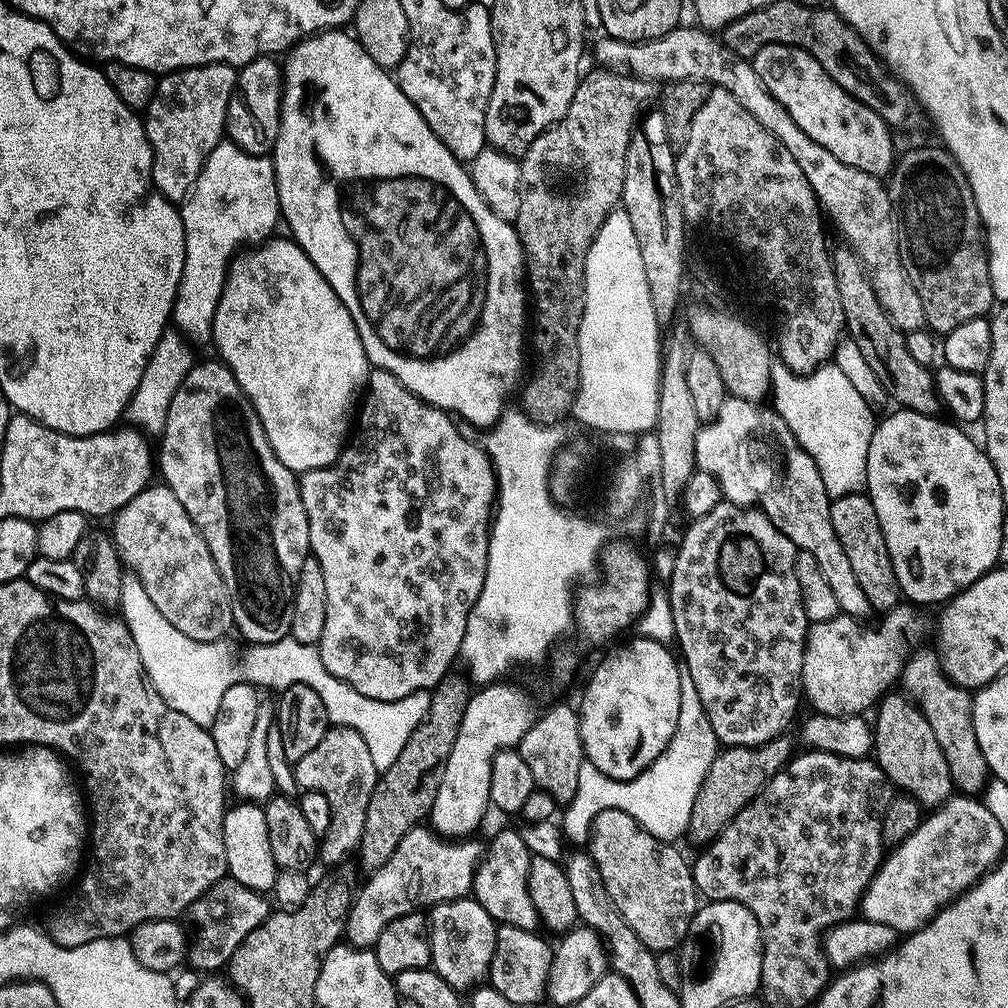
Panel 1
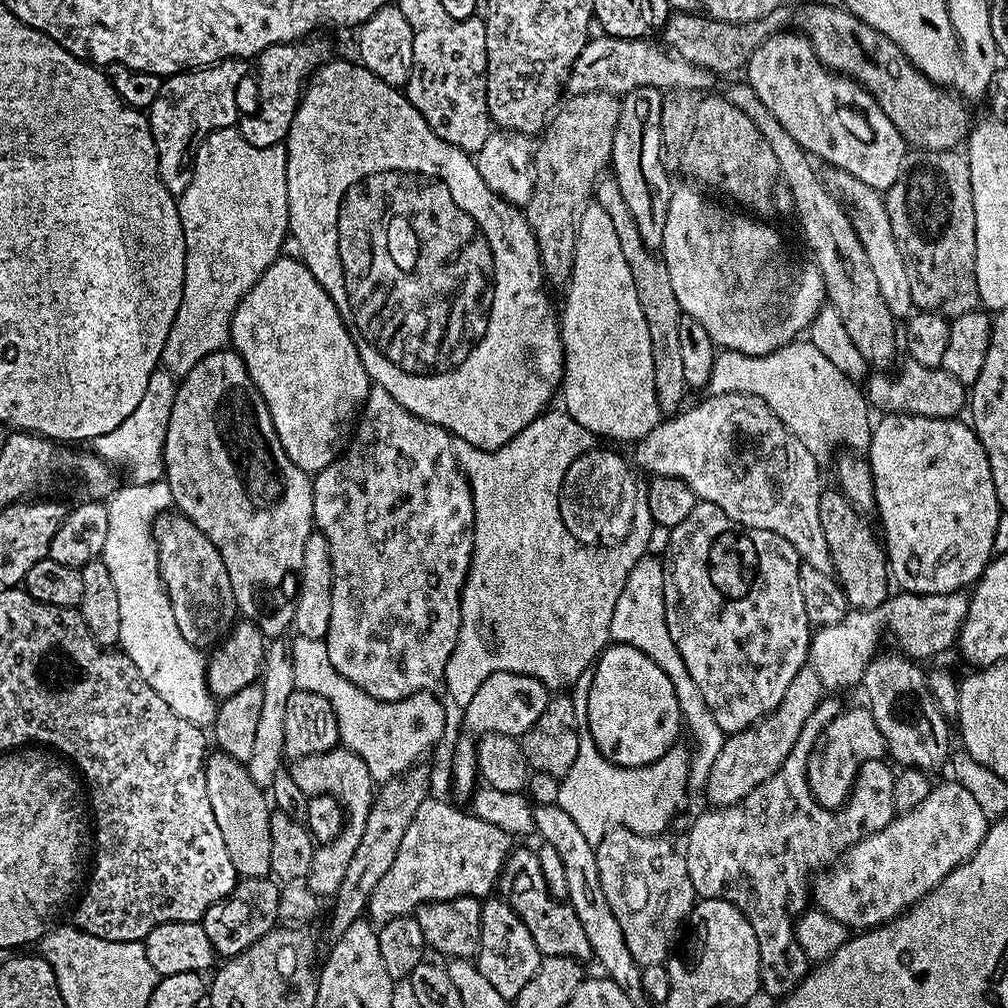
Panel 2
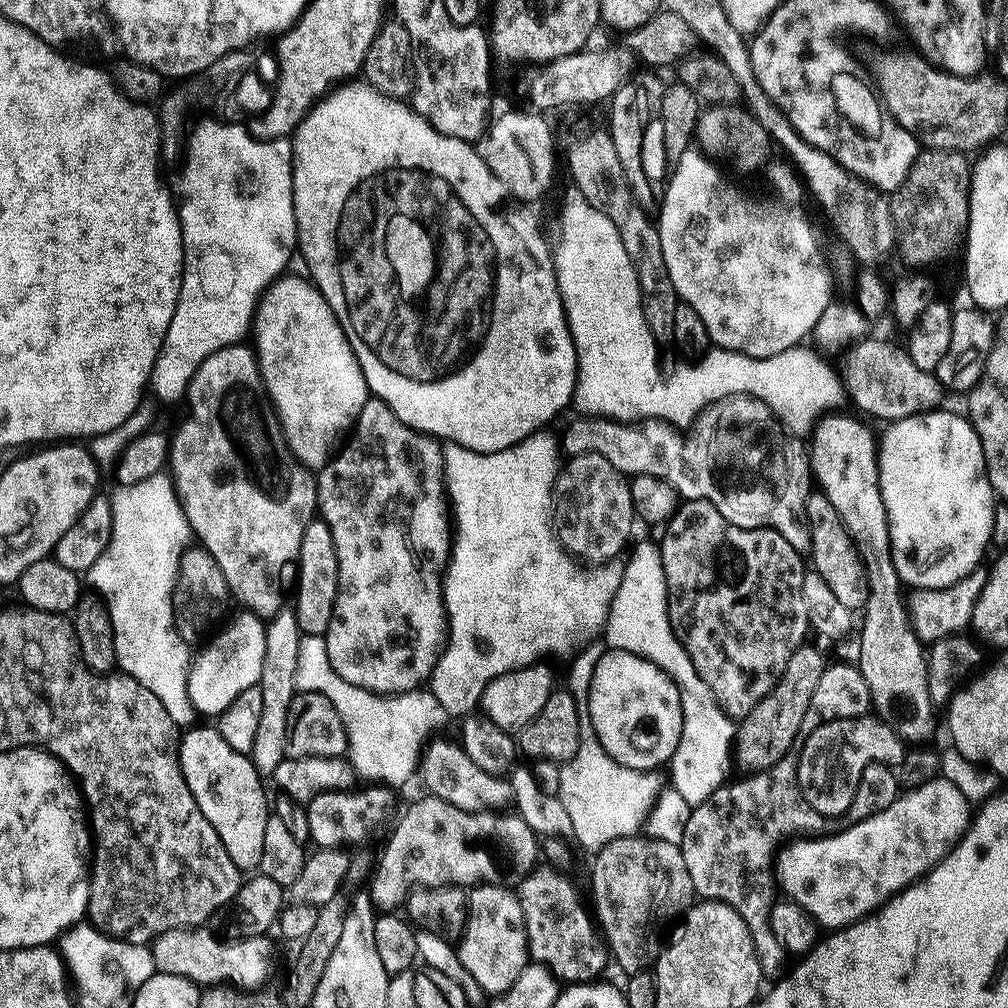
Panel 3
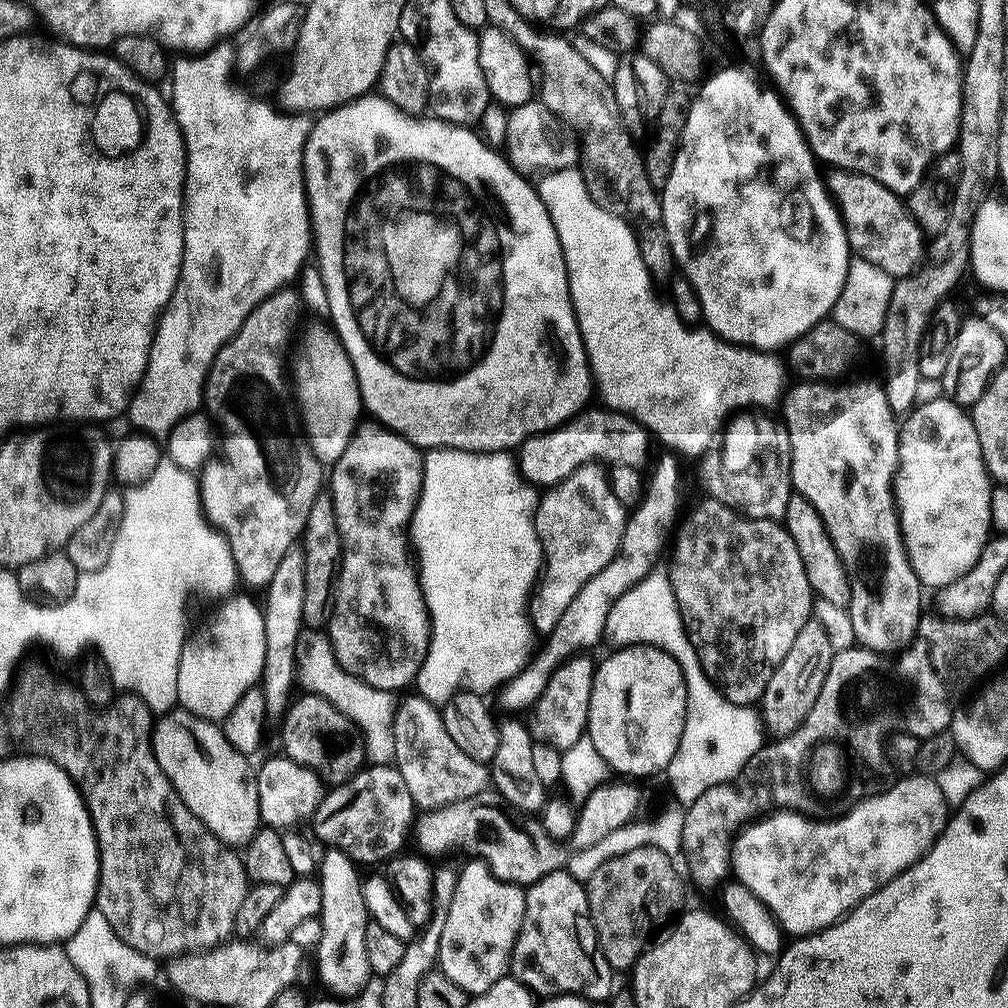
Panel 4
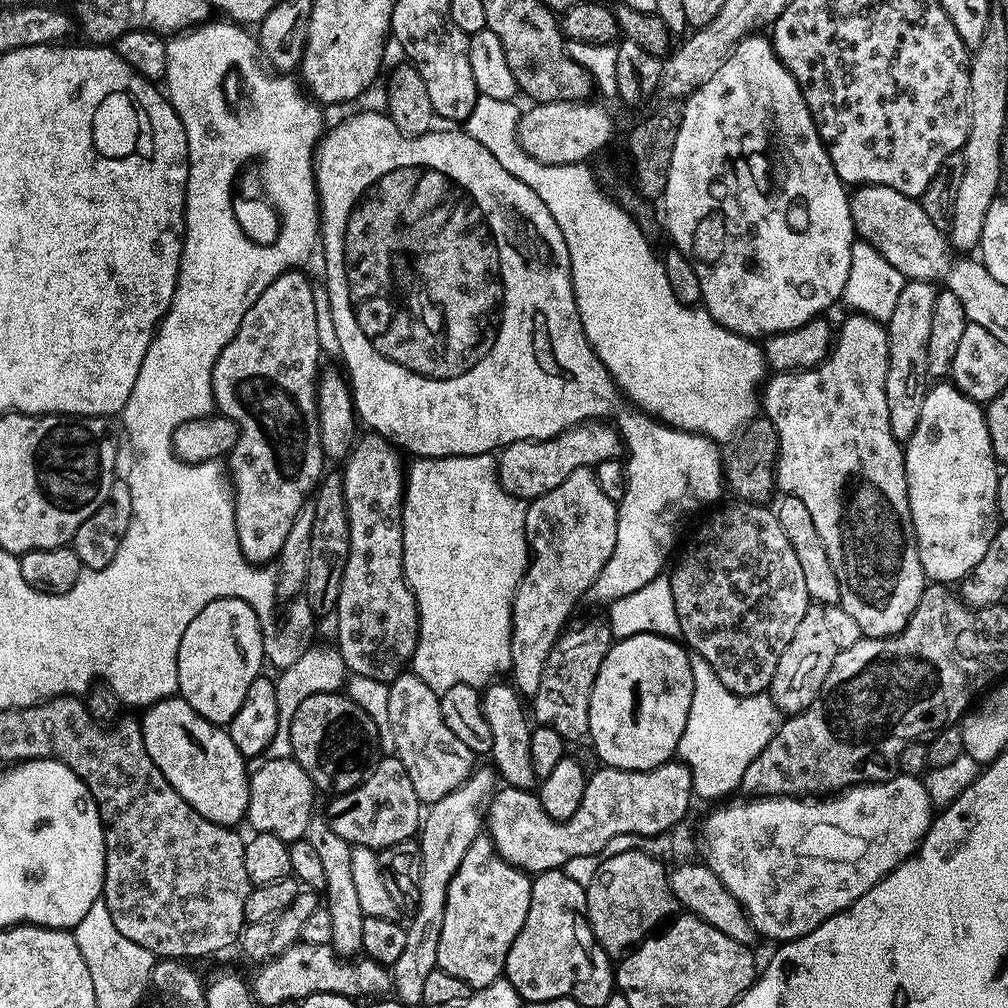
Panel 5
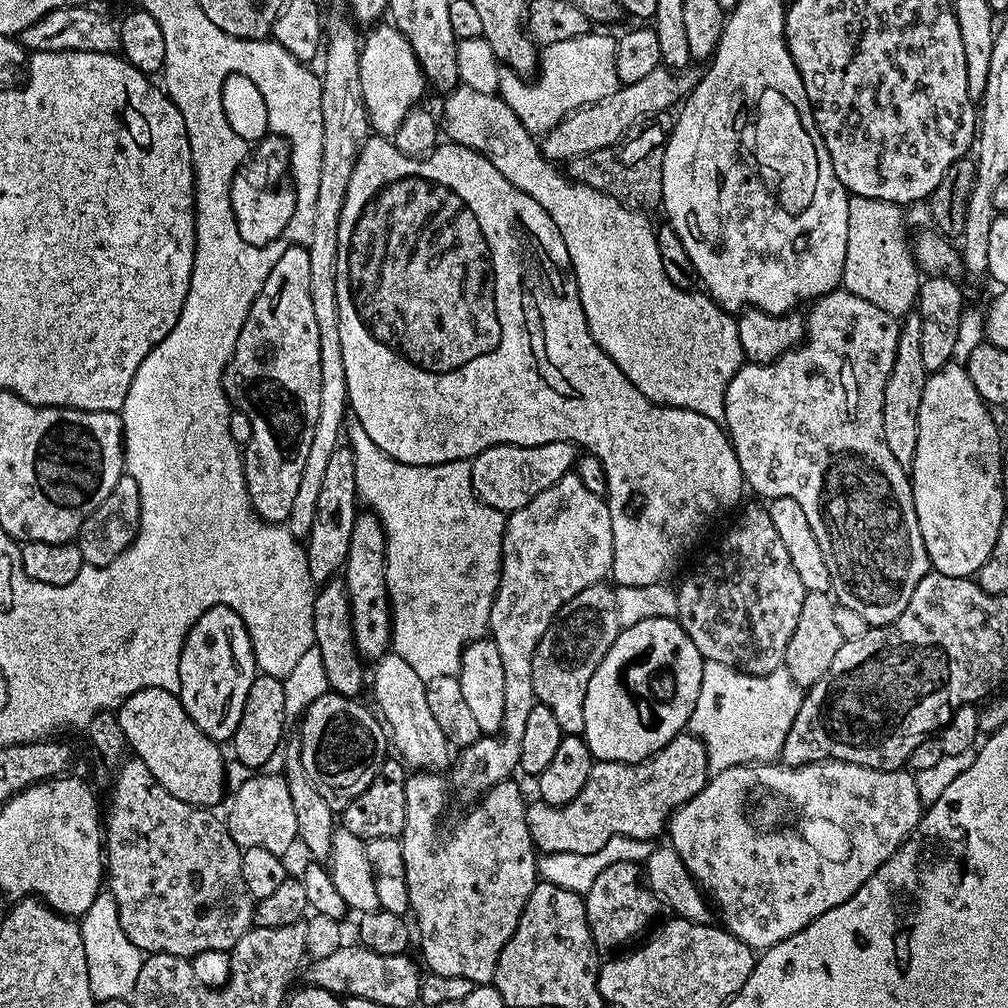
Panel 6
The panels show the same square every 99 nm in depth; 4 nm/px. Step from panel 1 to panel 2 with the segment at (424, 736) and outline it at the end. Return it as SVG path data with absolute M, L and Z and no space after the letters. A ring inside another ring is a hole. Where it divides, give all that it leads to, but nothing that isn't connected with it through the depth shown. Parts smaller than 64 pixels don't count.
M413 766L399 772L394 778L383 781L372 797L372 809L366 818L366 834L358 841L354 849L354 859L346 869L342 878L342 886L338 886L335 896L331 897L332 913L328 916L329 941L335 942L354 926L354 922L367 913L368 899L374 894L374 886L390 870L390 865L398 855L398 846L402 846L402 834L406 834L406 826L410 826L410 818L418 811L418 806L429 799L427 767Z

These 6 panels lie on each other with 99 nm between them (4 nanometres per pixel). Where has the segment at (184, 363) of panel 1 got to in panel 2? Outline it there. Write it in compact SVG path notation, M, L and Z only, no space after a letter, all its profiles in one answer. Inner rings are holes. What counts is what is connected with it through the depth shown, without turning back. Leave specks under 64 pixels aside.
M158 368L150 376L141 401L121 426L102 434L90 442L91 451L111 464L122 462L128 474L127 481L134 485L149 485L164 477L164 444L170 412L176 397L176 380L164 368Z

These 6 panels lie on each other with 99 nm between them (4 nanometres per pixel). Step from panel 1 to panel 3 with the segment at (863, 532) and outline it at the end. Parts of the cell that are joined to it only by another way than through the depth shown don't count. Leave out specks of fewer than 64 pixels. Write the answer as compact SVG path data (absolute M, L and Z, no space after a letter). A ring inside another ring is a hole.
M809 491L808 497L804 499L802 516L810 525L811 567L823 578L826 586L830 586L830 590L842 602L842 606L853 610L863 609L864 603L868 601L868 579L864 574L862 561L851 537L844 529L844 524L823 492Z

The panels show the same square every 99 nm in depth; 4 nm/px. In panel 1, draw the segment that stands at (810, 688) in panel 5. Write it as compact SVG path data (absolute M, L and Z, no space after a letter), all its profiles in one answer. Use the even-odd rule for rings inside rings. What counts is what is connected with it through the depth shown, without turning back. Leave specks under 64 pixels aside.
M783 735L756 748L725 747L717 751L710 770L706 770L706 778L702 778L702 786L698 786L698 798L694 798L694 810L690 810L687 839L699 846L712 841L772 781L773 774L788 763L794 752L788 739Z

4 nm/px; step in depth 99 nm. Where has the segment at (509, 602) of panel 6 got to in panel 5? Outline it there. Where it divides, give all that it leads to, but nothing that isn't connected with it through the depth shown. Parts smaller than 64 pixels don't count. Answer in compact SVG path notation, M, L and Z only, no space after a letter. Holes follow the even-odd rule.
M579 468L565 478L561 484L554 486L546 494L527 505L526 526L524 533L528 539L530 559L524 577L516 587L512 599L512 666L510 680L521 697L531 698L536 695L538 682L542 682L542 670L554 642L565 631L569 623L568 615L576 608L576 603L584 596L584 591L593 587L594 578L606 566L610 554L614 554L614 538L618 534L616 517L617 501L602 494L598 478L592 468ZM473 767L472 772L446 798L438 798L427 809L423 817L418 833L418 871L420 874L420 885L418 886L418 902L411 913L412 921L407 921L406 942L410 944L410 952L406 958L410 960L412 966L420 970L428 968L428 962L432 952L426 952L426 948L432 948L430 942L438 942L442 934L442 917L446 912L446 890L458 870L462 866L462 858L466 858L466 850L481 835L480 828L480 808L487 809L490 801L498 791L498 773L495 767L488 768Z

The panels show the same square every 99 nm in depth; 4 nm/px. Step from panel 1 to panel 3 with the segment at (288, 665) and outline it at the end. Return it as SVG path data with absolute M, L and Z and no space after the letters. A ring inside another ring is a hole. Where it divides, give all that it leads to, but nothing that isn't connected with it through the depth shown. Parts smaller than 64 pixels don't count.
M159 474L145 481L138 482L136 485L126 485L117 487L116 493L111 493L110 499L112 509L114 510L114 526L112 527L112 537L106 546L106 550L102 554L99 565L90 569L86 574L86 580L93 584L102 595L108 596L106 607L108 609L108 617L112 619L112 633L114 634L114 646L116 647L116 663L119 671L126 676L133 676L138 682L142 682L142 686L146 686L146 690L150 690L150 694L154 694L158 698L158 702L162 702L162 706L166 706L166 714L170 714L170 718L178 726L188 726L193 723L194 718L197 719L198 713L193 708L190 698L188 697L188 669L190 667L190 648L185 644L184 640L178 634L176 629L176 617L172 611L172 593L176 590L176 574L180 571L180 557L184 555L185 545L190 540L190 529L188 519L184 516L184 507L180 504L180 497L176 494L176 485L171 475ZM301 635L298 642L296 687L302 692L317 692L326 698L330 698L334 710L338 710L338 718L342 718L342 722L346 726L346 734L348 735L346 759L352 765L352 770L357 777L364 779L365 776L365 781L368 782L397 786L396 784L406 783L411 776L413 779L418 772L418 759L422 746L422 743L420 744L421 736L426 735L430 728L438 727L443 720L447 721L449 719L448 712L442 710L438 698L434 698L431 690L413 690L399 694L377 694L367 692L364 688L346 682L346 678L342 678L334 670L334 666L330 666L330 658L326 654L326 642L323 636Z

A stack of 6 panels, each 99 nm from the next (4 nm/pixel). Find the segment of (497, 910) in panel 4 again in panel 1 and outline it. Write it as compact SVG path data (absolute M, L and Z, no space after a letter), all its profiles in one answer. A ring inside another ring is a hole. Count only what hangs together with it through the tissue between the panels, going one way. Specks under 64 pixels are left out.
M509 924L499 925L494 942L494 958L490 962L488 980L502 998L518 1002L522 1006L536 1004L545 999L548 991L548 975L552 965L553 945L540 937L539 931L518 930Z

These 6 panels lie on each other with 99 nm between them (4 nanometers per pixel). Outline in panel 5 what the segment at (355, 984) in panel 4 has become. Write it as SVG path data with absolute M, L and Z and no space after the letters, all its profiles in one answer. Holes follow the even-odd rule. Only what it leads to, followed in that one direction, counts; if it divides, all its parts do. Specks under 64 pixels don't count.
M320 814L313 815L304 832L304 839L310 842L310 846L314 846L326 874L326 886L322 892L323 895L328 895L326 907L330 910L332 950L340 958L355 957L362 949L362 922L365 914L362 910L362 902L358 902L358 890L354 886L353 845L338 838L338 834L334 834L334 830L328 828L327 819Z

